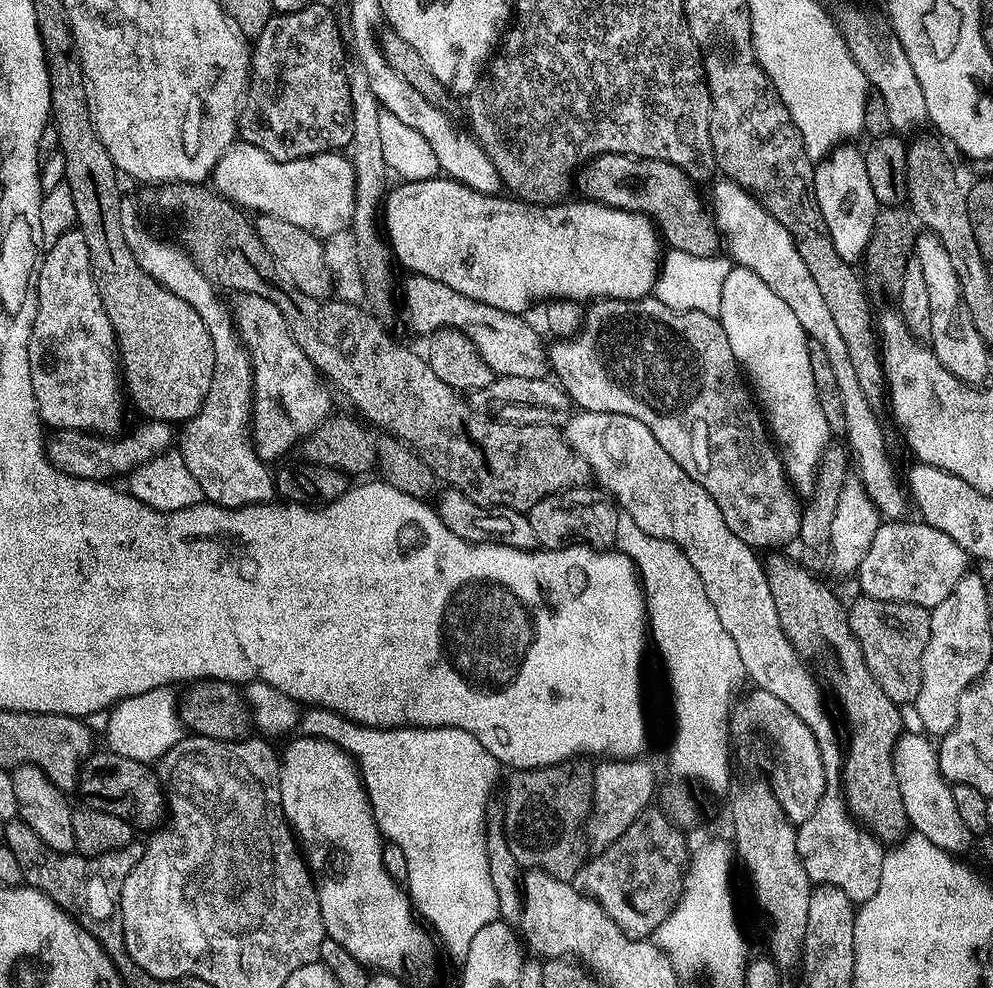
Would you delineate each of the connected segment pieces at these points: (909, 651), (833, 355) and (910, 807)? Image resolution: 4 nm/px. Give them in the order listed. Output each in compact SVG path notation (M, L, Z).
M863 594L852 604L850 602L847 609L850 628L862 646L863 657L866 658L866 664L874 680L878 684L921 684L922 654L929 644L931 609L910 603L883 603Z
M818 297L808 308L808 329L804 335L814 341L830 358L830 366L834 369L834 379L838 381L838 394L842 394L842 411L846 414L846 448L850 453L851 463L854 465L855 475L864 488L864 493L870 498L870 502L880 512L881 517L896 522L907 508L910 508L910 500L906 495L902 476L896 473L892 460L888 457L888 444L884 441L884 428L868 401L869 393L858 382L858 373L850 362L850 354L846 351L846 342L838 334L838 326L834 323L834 317L826 306L826 301Z
M901 735L896 744L896 776L900 780L902 806L906 806L908 823L915 831L930 838L934 846L953 854L961 854L974 843L974 837L970 830L966 830L966 822L962 822L958 809L954 807L952 784L940 772L937 745L927 735L919 735Z

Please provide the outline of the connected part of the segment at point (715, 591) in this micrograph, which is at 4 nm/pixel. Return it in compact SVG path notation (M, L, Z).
M577 411L577 416L573 415L567 421L566 439L572 448L588 464L591 473L600 479L600 484L613 496L611 499L626 513L630 519L636 523L635 527L639 531L650 534L654 538L669 540L672 544L677 544L690 558L690 566L698 570L698 578L706 586L706 598L718 610L718 622L726 626L726 634L734 638L734 646L738 646L738 658L742 658L745 677L753 680L755 687L759 691L773 694L781 699L806 722L810 728L810 734L814 734L814 742L818 742L818 754L822 754L822 770L826 774L826 786L822 794L822 802L818 802L818 810L806 818L796 828L796 845L798 846L798 858L808 879L813 885L828 885L842 891L853 902L863 902L874 898L878 890L878 882L882 882L882 862L886 855L881 843L876 840L871 833L864 831L850 817L847 805L844 803L844 793L840 787L840 766L842 763L842 740L836 737L836 728L832 725L832 720L828 717L828 712L824 709L824 700L820 697L821 687L818 684L804 684L804 680L813 677L809 665L801 660L800 655L794 650L794 646L786 638L782 626L778 622L778 610L774 610L774 598L770 594L768 585L768 573L762 560L759 560L757 553L749 544L742 542L730 526L726 526L726 518L722 518L722 510L710 498L710 494L650 434L650 426L642 426L638 418L630 418L626 414L614 414L613 412L586 412Z

